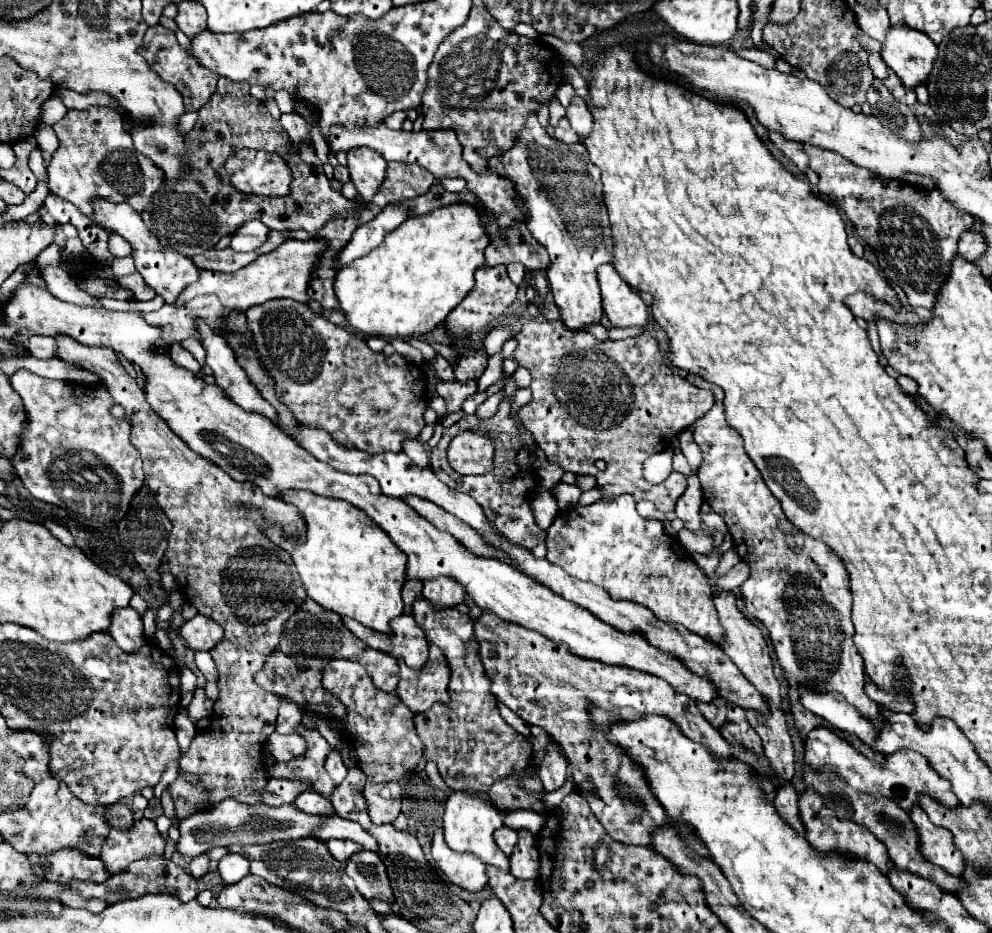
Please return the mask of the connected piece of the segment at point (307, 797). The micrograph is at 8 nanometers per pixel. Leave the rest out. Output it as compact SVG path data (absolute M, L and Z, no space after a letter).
M305 791L295 799L295 807L309 815L333 815L333 805L317 791Z

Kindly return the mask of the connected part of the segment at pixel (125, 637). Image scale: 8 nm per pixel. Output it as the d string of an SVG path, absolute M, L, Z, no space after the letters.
M131 607L127 609L117 609L111 619L109 635L115 639L115 643L125 651L125 653L135 653L145 645L145 635L143 635L143 621L139 613Z

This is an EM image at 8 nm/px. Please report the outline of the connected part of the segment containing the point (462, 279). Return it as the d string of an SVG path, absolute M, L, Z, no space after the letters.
M453 203L427 215L409 217L403 227L391 231L369 255L359 257L351 265L343 267L335 277L335 295L341 303L341 311L347 315L349 325L357 333L379 335L383 339L407 339L421 337L445 321L445 317L475 287L473 273L485 263L483 251L491 239L477 211L479 209L475 205Z

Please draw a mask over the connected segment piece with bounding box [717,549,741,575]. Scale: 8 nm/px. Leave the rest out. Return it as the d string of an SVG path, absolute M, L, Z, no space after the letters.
M729 549L729 551L725 551L725 553L721 553L721 559L719 559L719 565L717 565L717 575L725 575L733 565L737 565L741 559L739 559L739 555L733 551L733 549Z

